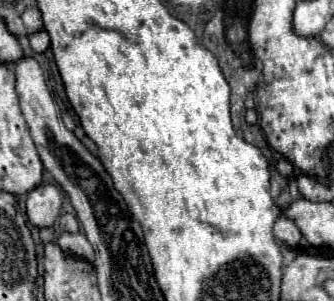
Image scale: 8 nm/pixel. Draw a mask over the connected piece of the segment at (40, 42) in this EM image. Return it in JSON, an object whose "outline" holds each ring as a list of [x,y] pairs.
{"outline":[[[45,30],[29,36],[29,42],[31,42],[31,48],[33,52],[45,52],[49,48],[49,34]]]}

